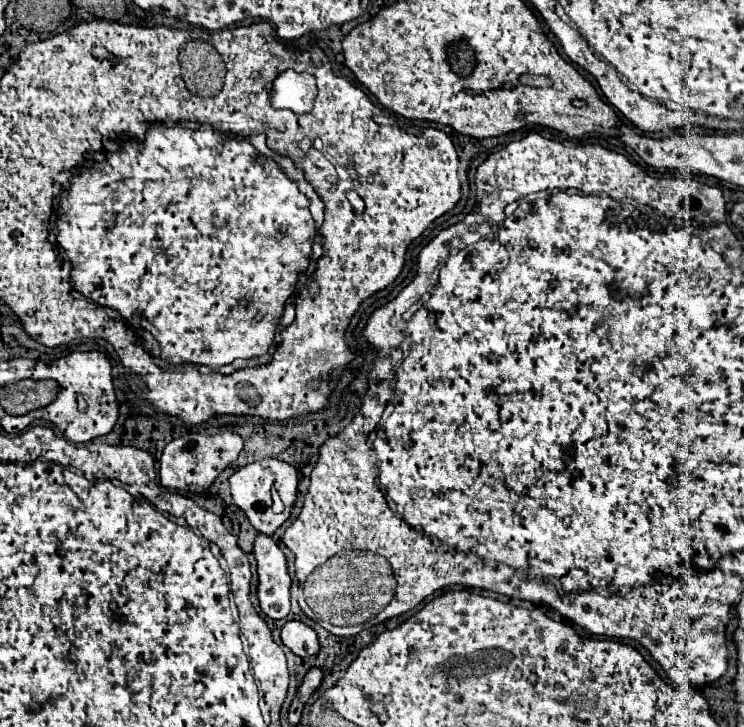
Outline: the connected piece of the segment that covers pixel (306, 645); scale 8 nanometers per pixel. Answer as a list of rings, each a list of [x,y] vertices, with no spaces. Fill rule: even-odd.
[[[288,620],[282,628],[282,642],[300,658],[314,656],[320,648],[316,632],[302,620]]]

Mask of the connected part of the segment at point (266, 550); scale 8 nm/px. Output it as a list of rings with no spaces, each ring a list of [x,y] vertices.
[[[258,534],[254,542],[258,564],[258,600],[266,616],[278,620],[290,614],[290,574],[284,552],[272,538]]]

